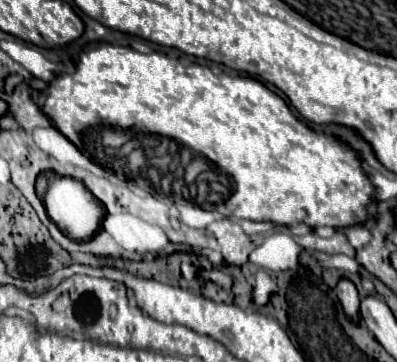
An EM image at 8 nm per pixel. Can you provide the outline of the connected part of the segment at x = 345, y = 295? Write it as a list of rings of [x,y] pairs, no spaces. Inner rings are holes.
[[[341,279],[337,283],[337,287],[335,287],[335,293],[337,293],[339,301],[341,301],[341,307],[343,307],[345,315],[353,323],[359,323],[361,321],[361,315],[359,315],[359,303],[361,301],[359,301],[359,293],[357,293],[355,285],[351,281],[347,281],[347,279]]]

